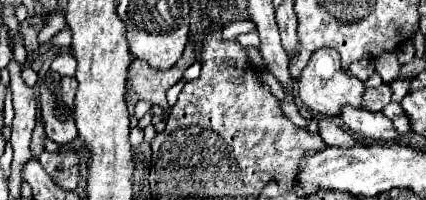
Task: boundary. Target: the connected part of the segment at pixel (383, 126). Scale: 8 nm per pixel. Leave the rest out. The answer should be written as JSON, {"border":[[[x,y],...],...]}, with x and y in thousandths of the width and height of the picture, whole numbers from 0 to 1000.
{"border":[[[808,530],[798,590],[822,650],[869,700],[906,710],[906,700],[934,700],[939,680],[934,660],[925,660],[920,610],[897,560],[864,560],[850,540]]]}

